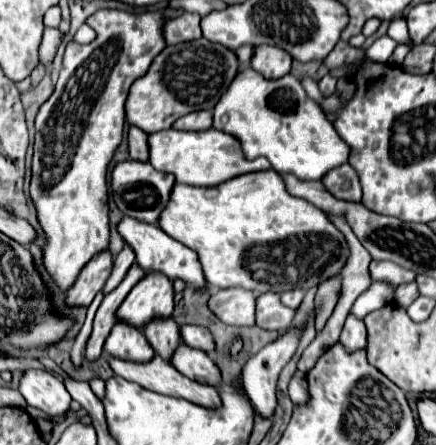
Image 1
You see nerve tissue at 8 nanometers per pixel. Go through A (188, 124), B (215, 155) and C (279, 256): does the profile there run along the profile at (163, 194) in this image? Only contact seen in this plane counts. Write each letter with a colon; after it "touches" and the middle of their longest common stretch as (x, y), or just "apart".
A: apart
B: touches (162, 171)
C: touches (166, 204)

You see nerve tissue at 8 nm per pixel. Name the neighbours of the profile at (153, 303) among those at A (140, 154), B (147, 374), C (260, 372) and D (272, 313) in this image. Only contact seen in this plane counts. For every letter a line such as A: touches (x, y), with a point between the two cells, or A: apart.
A: apart
B: apart
C: apart
D: apart

